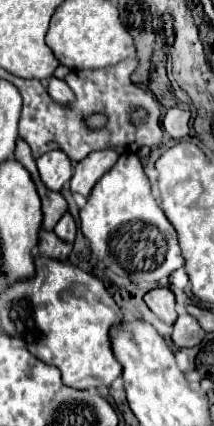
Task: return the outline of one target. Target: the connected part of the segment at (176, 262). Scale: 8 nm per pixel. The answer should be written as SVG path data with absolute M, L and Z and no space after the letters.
M135 153L121 155L119 161L97 181L87 205L81 209L81 231L91 243L91 251L115 273L139 283L159 283L175 269L183 267L177 231L157 205L151 183Z

